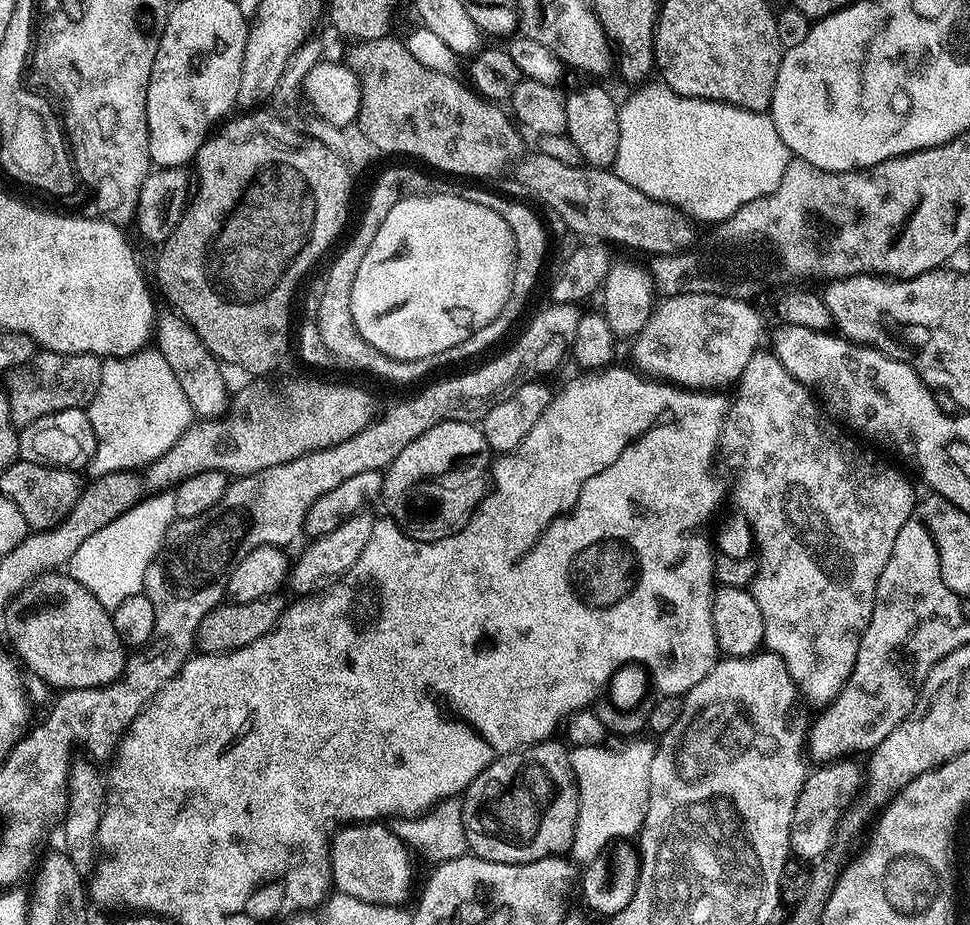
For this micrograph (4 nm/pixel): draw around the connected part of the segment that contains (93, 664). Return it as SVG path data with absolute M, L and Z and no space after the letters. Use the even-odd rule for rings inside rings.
M67 571L44 572L31 580L12 597L3 615L19 663L25 669L28 667L38 679L53 684L56 690L103 688L115 682L124 672L126 649L118 638L118 630L114 630L111 611L105 604L98 602L96 595L87 586L80 584Z

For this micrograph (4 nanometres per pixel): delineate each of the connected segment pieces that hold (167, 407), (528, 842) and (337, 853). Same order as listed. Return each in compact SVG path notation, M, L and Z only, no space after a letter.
M155 350L105 359L98 394L86 411L96 435L96 452L90 461L96 474L136 470L151 464L194 422L192 407L182 394L182 386L178 386L178 378L174 378L174 370L170 370L170 362Z
M549 738L541 744L529 744L516 752L508 752L474 778L462 796L462 822L471 855L499 864L525 864L547 856L564 856L571 849L580 799L569 749L558 741Z
M384 822L349 824L333 835L332 883L336 892L371 904L400 906L412 892L413 853Z

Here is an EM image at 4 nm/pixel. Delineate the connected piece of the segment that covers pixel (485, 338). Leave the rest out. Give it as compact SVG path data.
M356 264L351 265L346 276L328 276L324 280L324 288L319 289L320 300L318 302L316 320L318 330L320 331L322 342L325 343L326 349L336 356L337 361L345 360L348 364L353 364L356 368L361 368L364 372L369 372L372 376L381 376L384 380L393 380L396 384L408 384L411 380L416 380L419 376L427 374L431 368L444 368L447 364L456 364L459 360L468 360L471 356L476 356L479 352L484 352L487 348L492 348L508 331L512 328L512 323L520 316L520 311L524 308L524 303L528 300L528 295L534 292L530 285L512 285L510 298L506 306L486 326L479 328L466 342L458 342L458 346L450 346L450 350L442 350L438 354L430 354L428 358L418 358L417 360L395 360L382 350L374 350L362 334L354 326L354 318L350 310L350 298L354 290L354 276L358 274Z

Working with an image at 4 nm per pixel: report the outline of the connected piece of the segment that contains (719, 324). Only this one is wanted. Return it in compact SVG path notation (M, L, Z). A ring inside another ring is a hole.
M678 294L663 297L653 307L652 317L646 322L646 326L642 326L640 333L631 341L631 363L645 377L655 378L678 388L724 390L720 388L726 387L727 384L728 387L735 385L746 362L761 347L760 335L764 332L764 324L752 307L749 301L739 300L736 296Z

